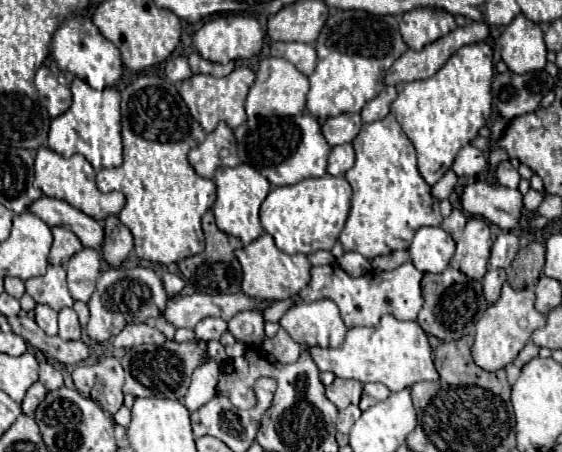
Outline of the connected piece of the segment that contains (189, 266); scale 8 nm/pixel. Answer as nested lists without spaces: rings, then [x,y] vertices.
[[[207,210],[203,214],[203,232],[205,232],[205,250],[203,254],[181,260],[179,272],[195,292],[203,294],[235,294],[241,290],[241,264],[237,262],[234,251],[243,246],[242,242],[233,236],[221,232],[213,220],[213,212]]]

